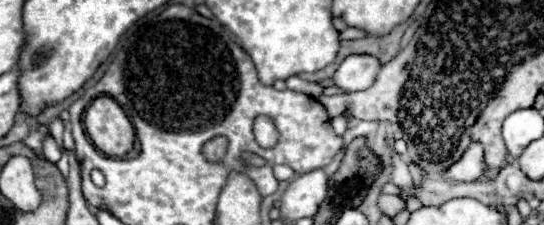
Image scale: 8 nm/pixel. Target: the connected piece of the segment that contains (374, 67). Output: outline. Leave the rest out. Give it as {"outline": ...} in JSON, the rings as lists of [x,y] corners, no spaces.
{"outline":[[[353,54],[341,62],[333,80],[345,92],[357,92],[373,86],[373,80],[377,80],[377,72],[381,72],[381,68],[383,64],[377,60],[377,56]]]}

